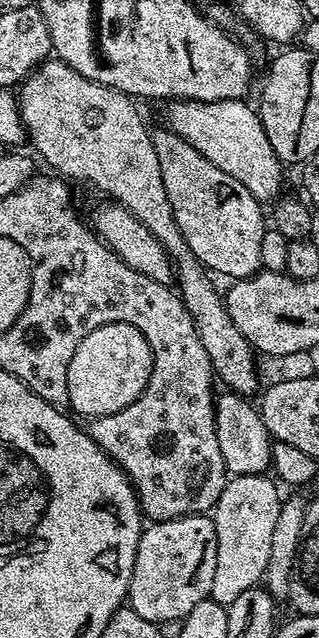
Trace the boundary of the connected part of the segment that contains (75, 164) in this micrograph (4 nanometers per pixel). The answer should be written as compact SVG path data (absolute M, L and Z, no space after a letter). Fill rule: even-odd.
M55 58L39 64L25 78L19 85L18 99L27 139L36 147L35 155L40 155L53 173L68 182L81 180L84 184L93 184L108 195L105 197L109 201L130 210L130 214L162 242L174 263L178 295L198 330L198 338L202 338L202 347L212 360L213 373L219 383L220 380L224 383L225 389L245 398L251 397L251 392L261 387L256 377L257 353L252 344L246 342L242 330L234 326L234 318L230 318L228 307L224 305L224 296L216 293L208 270L198 262L190 246L186 246L186 238L182 238L182 230L178 230L162 182L162 166L158 166L158 154L154 154L152 134L136 109L137 101L125 92L78 74L78 70Z

